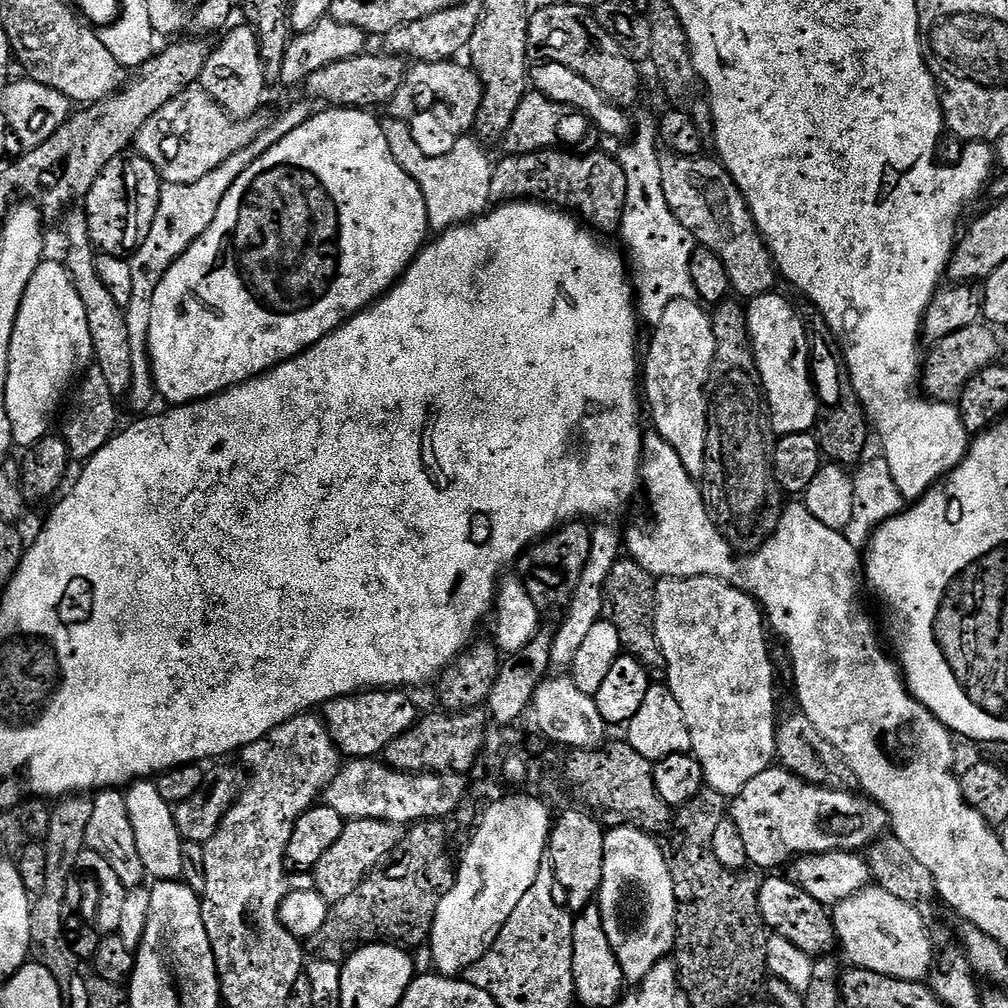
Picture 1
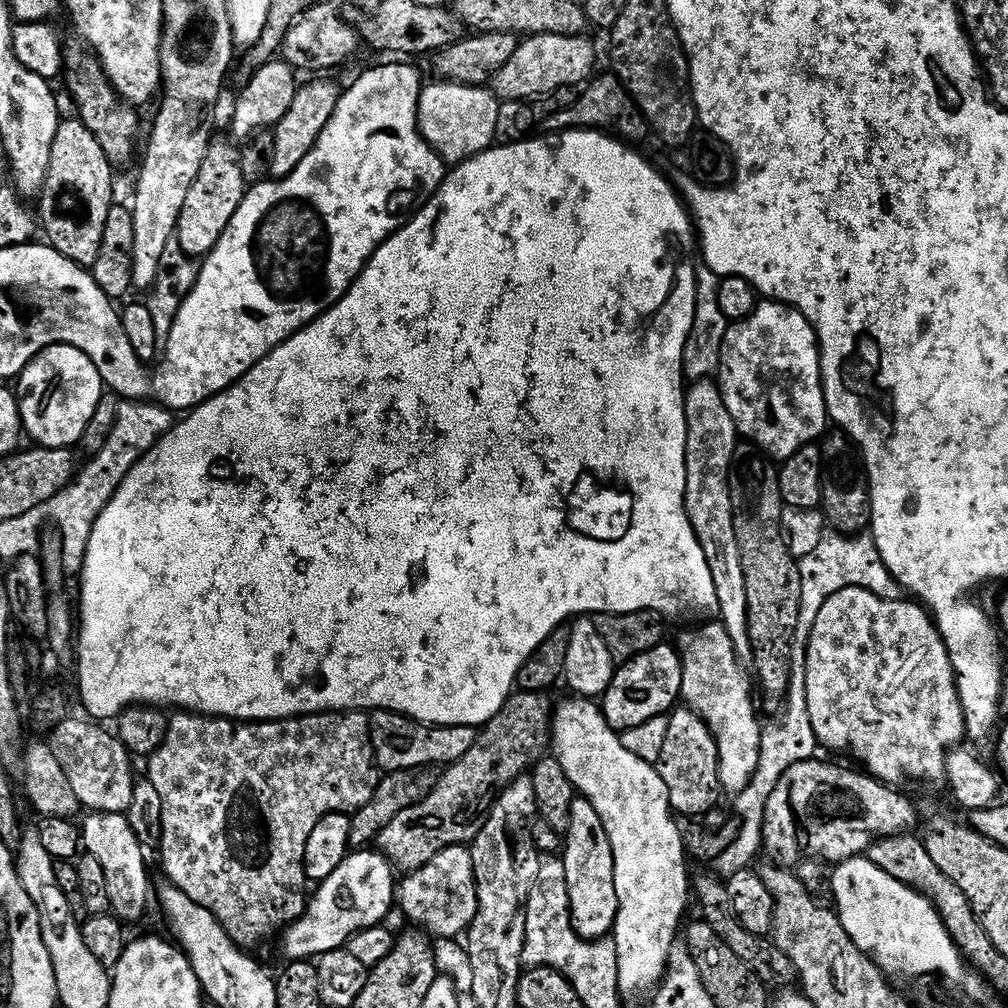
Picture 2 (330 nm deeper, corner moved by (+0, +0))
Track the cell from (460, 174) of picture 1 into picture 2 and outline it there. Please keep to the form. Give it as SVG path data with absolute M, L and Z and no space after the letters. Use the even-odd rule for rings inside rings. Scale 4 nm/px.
M439 78L433 79L433 84L425 83L420 90L420 97L418 98L418 106L416 107L416 117L418 118L418 127L420 133L424 135L424 140L435 152L442 157L445 165L455 166L461 164L464 160L474 158L478 154L482 154L486 149L493 147L497 143L496 131L498 130L498 110L501 106L501 101L498 99L495 92L488 86L477 86L475 84L456 84L453 80L441 80Z

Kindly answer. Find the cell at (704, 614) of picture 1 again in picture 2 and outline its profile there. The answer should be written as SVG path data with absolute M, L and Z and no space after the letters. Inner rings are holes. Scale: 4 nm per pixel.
M721 621L697 625L681 634L676 641L683 662L681 699L699 713L708 724L719 752L721 789L735 796L749 785L756 773L761 753L762 724L759 724L752 702L751 679L744 674L733 642Z

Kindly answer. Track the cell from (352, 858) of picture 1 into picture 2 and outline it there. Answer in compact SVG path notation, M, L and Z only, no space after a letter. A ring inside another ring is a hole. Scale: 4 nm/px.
M517 691L509 696L497 716L479 729L474 746L470 746L469 752L458 762L449 764L443 769L442 775L437 779L436 789L422 802L410 806L410 810L402 810L402 814L398 814L394 822L390 822L380 831L374 841L375 847L383 852L393 869L404 874L418 871L447 847L468 846L478 838L500 793L509 788L517 778L525 775L536 761L549 751L554 704L548 701L548 698L543 692Z

